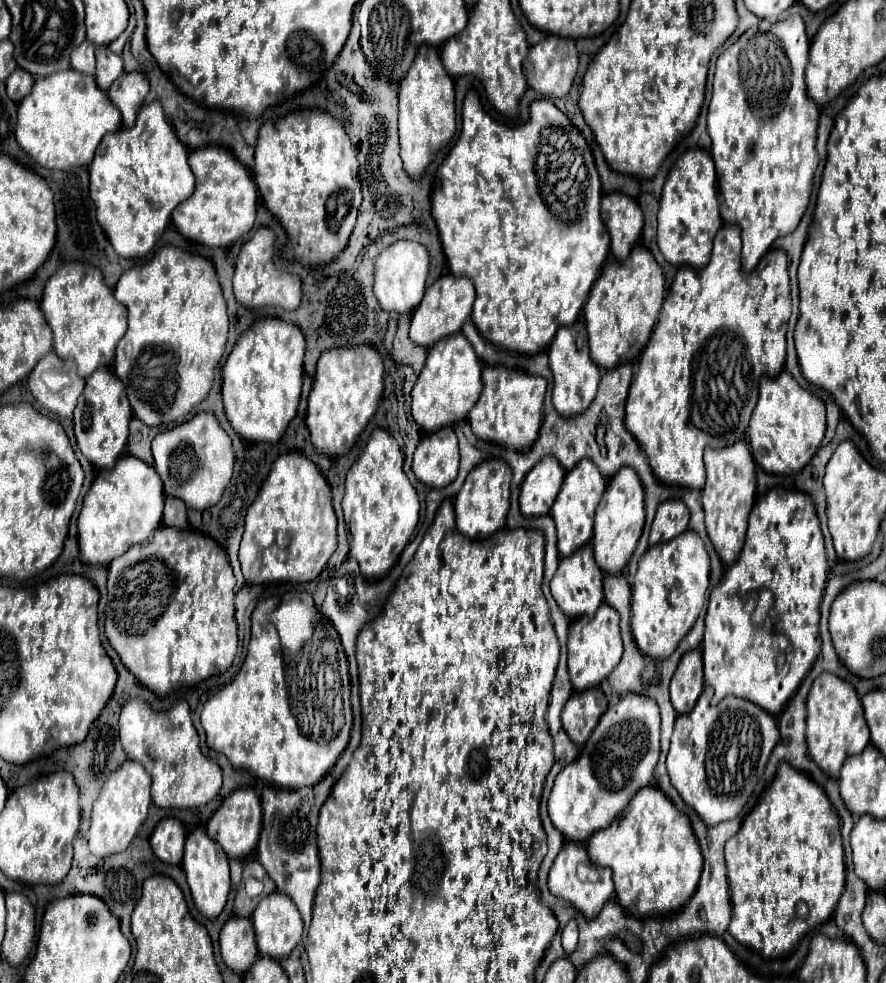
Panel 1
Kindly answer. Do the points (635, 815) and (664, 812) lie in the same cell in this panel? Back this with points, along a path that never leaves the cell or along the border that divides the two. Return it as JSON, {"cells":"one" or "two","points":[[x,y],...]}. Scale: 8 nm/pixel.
{"cells":"one","points":[[641,801],[655,797]]}

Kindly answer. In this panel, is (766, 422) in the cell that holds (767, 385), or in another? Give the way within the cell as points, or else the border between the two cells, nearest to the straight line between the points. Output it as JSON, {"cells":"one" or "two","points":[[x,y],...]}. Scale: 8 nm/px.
{"cells":"one","points":[[777,393]]}

